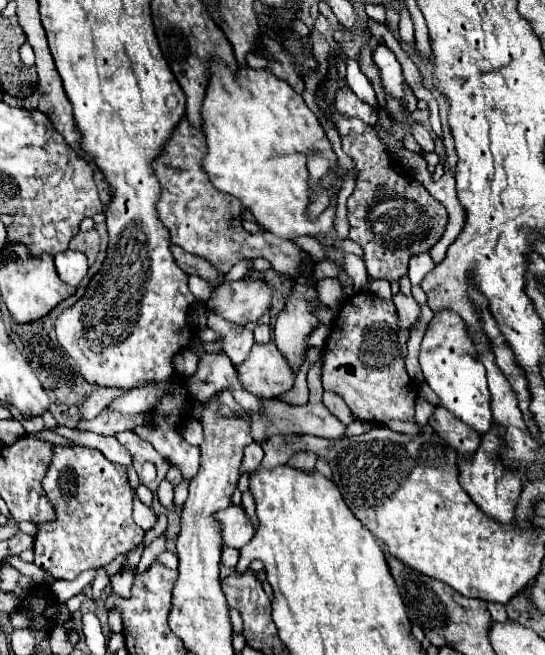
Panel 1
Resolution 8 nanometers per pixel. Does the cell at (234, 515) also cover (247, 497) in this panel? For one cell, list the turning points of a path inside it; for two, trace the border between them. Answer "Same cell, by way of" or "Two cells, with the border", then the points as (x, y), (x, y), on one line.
Two cells, with the border (241, 506), (245, 510), (246, 514), (249, 516), (250, 520), (253, 522), (253, 526), (256, 529), (256, 531)

